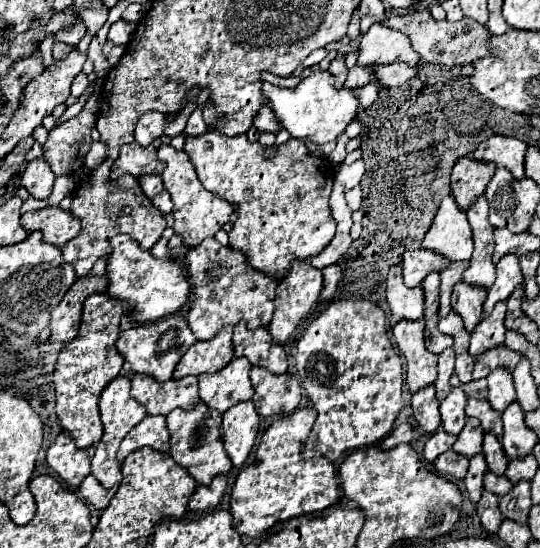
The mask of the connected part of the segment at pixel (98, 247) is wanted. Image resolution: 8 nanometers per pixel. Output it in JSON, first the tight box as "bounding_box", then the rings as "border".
{"bounding_box":[62,158,166,277],"border":[[[106,158],[104,163],[98,167],[98,171],[90,173],[86,183],[74,193],[74,201],[72,201],[70,213],[82,221],[82,231],[78,233],[78,237],[70,239],[62,247],[62,253],[64,253],[64,261],[74,267],[78,277],[86,275],[90,271],[90,267],[100,257],[106,257],[110,253],[110,245],[108,243],[110,243],[110,239],[114,235],[128,233],[132,239],[138,241],[140,249],[148,251],[162,237],[162,231],[166,229],[164,213],[158,207],[154,207],[152,201],[142,193],[136,177],[128,175],[128,177],[120,177],[120,179],[112,181],[110,187],[104,185],[106,181],[110,181],[108,172],[110,172],[113,162],[113,159],[107,160]]]}

